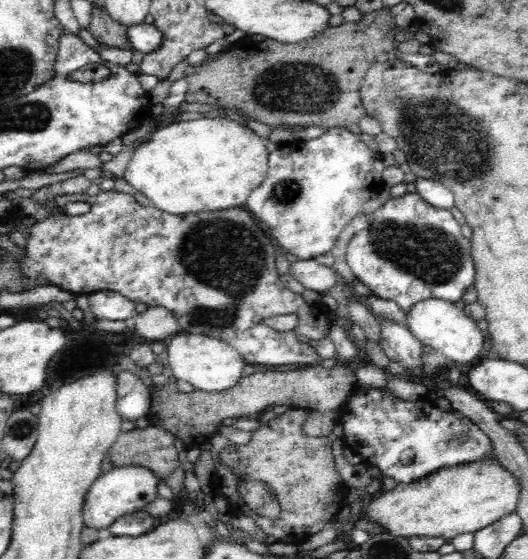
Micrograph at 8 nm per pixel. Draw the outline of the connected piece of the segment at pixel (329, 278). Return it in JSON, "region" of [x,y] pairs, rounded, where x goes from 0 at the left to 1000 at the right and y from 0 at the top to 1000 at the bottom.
{"region":[[[563,465],[549,470],[547,487],[578,515],[597,519],[604,524],[621,519],[636,506],[644,506],[644,496],[634,483],[627,483],[598,465]]]}

